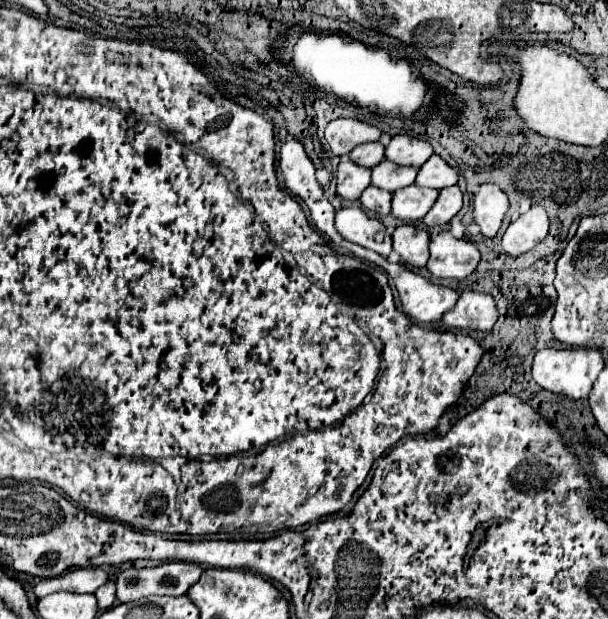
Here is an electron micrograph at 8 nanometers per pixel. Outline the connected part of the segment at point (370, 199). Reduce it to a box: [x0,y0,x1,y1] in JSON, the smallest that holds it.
[359,186,391,216]

